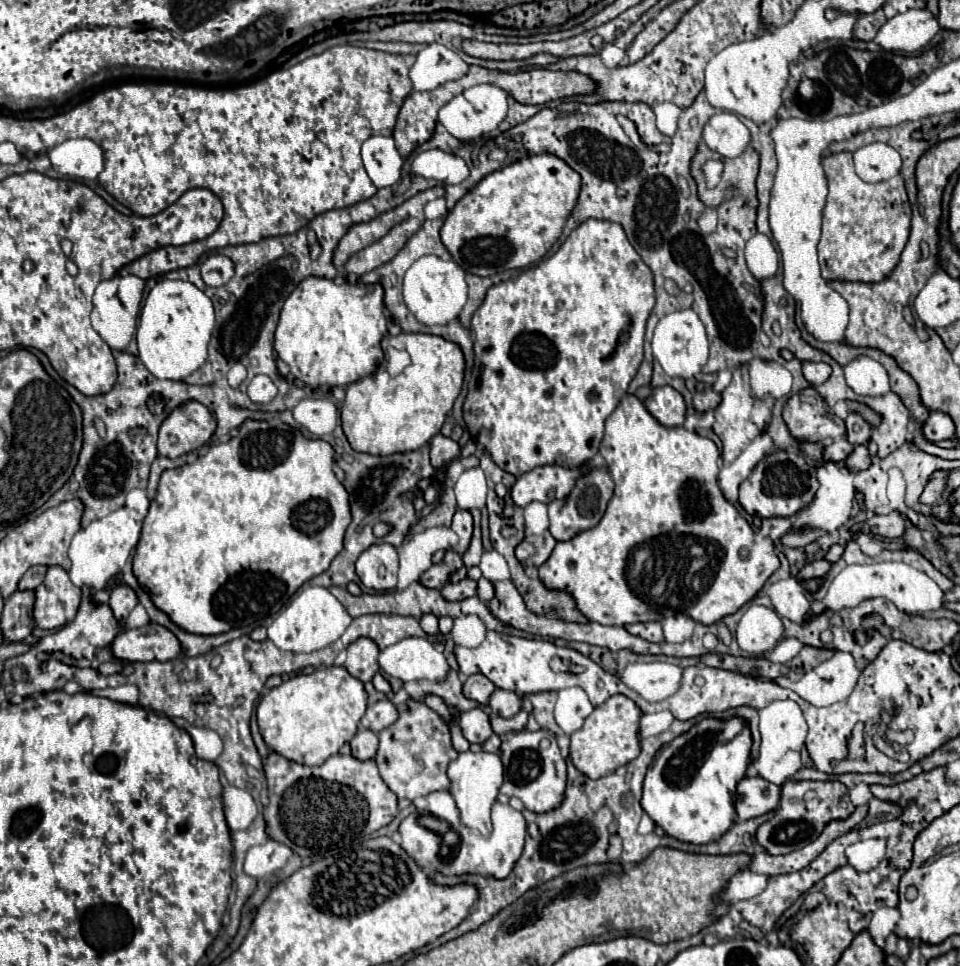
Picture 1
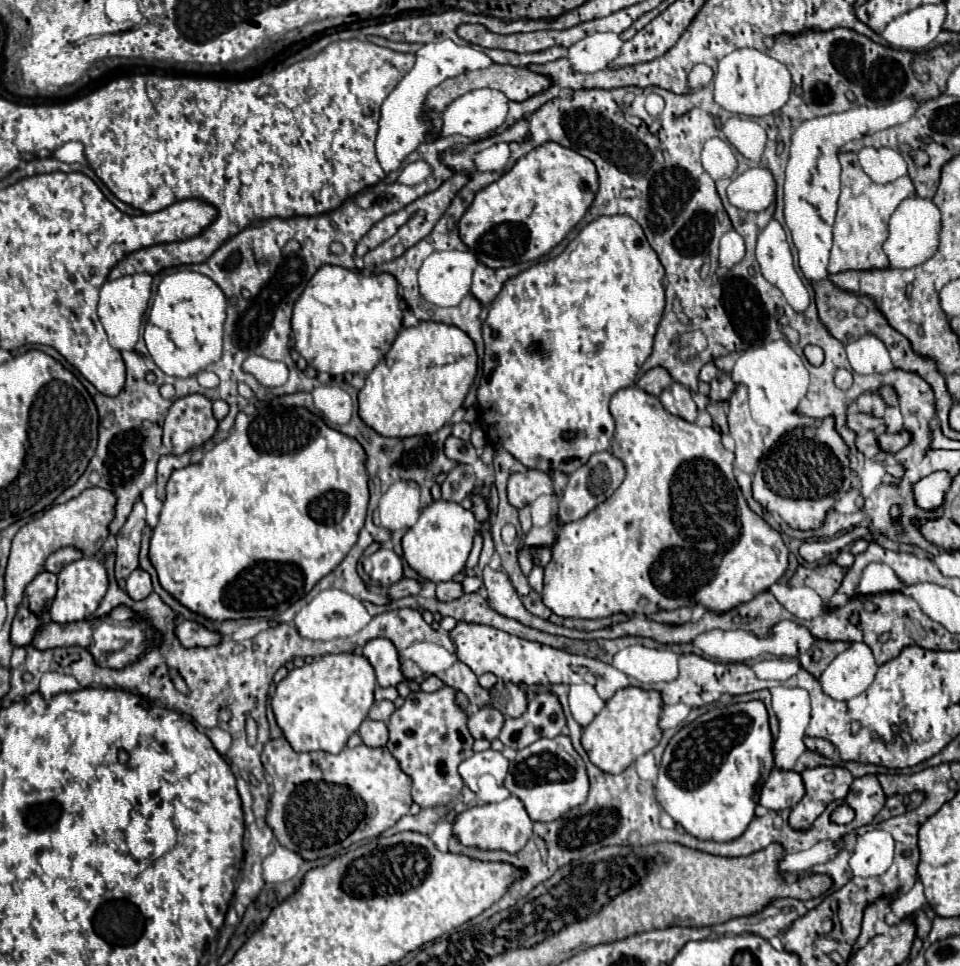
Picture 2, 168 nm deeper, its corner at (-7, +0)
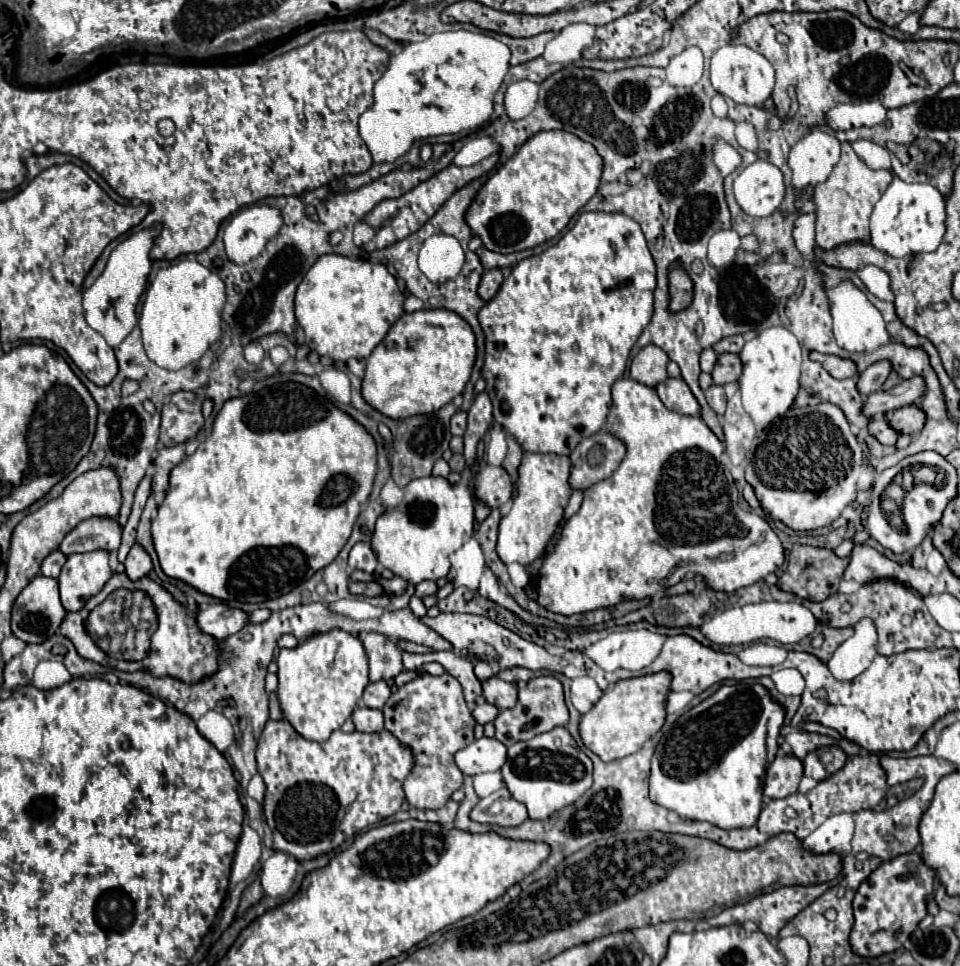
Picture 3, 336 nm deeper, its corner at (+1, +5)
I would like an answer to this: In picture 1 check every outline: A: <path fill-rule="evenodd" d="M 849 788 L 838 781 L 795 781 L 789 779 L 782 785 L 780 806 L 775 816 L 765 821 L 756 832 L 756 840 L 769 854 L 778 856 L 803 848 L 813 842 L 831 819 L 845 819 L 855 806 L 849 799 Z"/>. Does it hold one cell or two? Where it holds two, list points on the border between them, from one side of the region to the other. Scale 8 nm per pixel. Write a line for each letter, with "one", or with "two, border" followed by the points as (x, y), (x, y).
A: one

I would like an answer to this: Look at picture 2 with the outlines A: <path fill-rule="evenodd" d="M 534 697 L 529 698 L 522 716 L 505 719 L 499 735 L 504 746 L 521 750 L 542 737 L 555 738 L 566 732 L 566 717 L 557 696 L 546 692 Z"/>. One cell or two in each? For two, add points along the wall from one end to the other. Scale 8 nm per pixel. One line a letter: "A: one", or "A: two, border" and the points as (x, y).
A: one

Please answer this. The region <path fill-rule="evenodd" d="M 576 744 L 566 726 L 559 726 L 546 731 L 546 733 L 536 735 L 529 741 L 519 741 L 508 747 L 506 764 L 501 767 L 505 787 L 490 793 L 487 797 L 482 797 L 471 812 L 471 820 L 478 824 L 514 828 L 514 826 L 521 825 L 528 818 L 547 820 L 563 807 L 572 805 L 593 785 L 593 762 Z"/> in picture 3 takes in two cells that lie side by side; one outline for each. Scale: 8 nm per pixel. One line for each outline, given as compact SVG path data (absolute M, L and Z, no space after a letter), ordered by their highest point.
M559 726L507 748L508 758L501 767L503 781L510 795L525 805L530 819L547 820L593 785L593 762L576 744L566 726Z
M506 787L482 797L470 815L478 824L514 828L529 818L525 805L516 801Z

